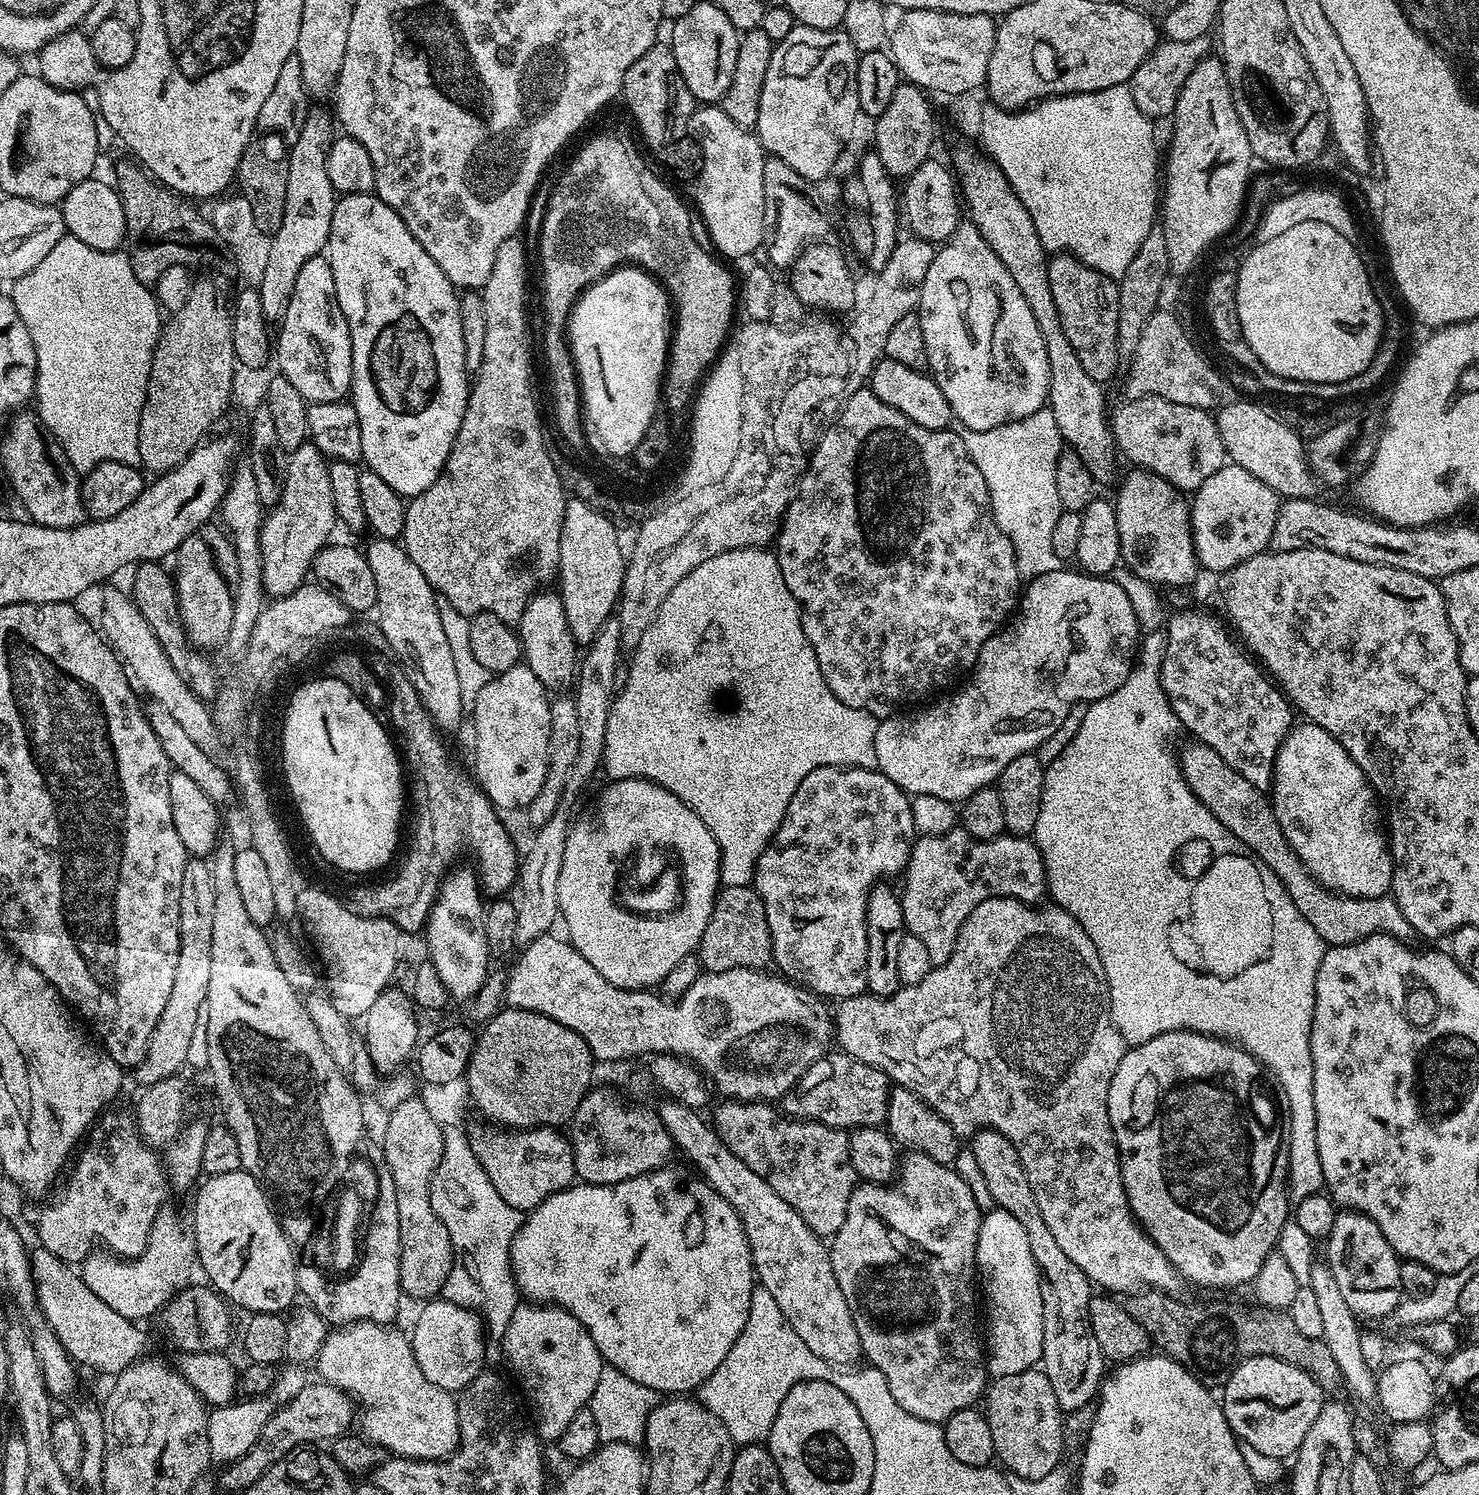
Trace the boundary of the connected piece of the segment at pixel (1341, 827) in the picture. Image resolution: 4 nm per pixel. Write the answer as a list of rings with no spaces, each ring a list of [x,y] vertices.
[[[1300,722],[1288,733],[1276,755],[1270,799],[1286,842],[1322,887],[1358,898],[1389,895],[1392,853],[1378,797],[1358,762],[1325,728]]]

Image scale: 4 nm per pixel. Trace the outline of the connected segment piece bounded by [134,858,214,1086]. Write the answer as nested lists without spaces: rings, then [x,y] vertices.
[[[204,858],[189,859],[186,870],[182,874],[182,902],[180,903],[180,949],[178,950],[178,966],[174,969],[174,990],[170,990],[170,999],[166,1002],[166,1010],[162,1010],[162,1018],[148,1043],[148,1053],[142,1063],[136,1065],[134,1075],[141,1080],[141,1085],[149,1086],[169,1076],[175,1076],[185,1067],[189,1053],[189,1045],[193,1038],[194,1026],[197,1023],[198,1010],[208,999],[210,986],[210,946],[214,938],[214,882],[209,861]]]

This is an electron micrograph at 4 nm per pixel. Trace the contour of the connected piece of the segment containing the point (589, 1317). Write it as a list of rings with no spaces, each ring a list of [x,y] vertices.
[[[665,1166],[617,1184],[576,1182],[566,1190],[555,1192],[550,1198],[546,1198],[546,1202],[527,1213],[517,1230],[512,1243],[512,1275],[516,1277],[516,1287],[521,1297],[532,1302],[562,1307],[571,1316],[578,1318],[590,1338],[594,1338],[594,1346],[598,1346],[605,1365],[622,1370],[627,1378],[658,1393],[692,1394],[706,1383],[710,1374],[718,1370],[718,1366],[722,1366],[722,1358],[730,1354],[730,1346],[738,1342],[738,1334],[742,1334],[746,1326],[754,1287],[754,1269],[752,1251],[736,1211],[708,1185],[707,1180],[693,1174],[687,1167],[676,1167]]]

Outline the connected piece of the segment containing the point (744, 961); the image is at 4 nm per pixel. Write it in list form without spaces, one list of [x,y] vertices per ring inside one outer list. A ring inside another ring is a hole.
[[[752,886],[721,887],[716,893],[716,905],[712,911],[710,922],[700,939],[698,949],[700,963],[707,971],[725,972],[735,968],[767,969],[773,963],[772,939],[770,938],[770,926],[766,922],[766,910],[762,906],[762,898]]]

